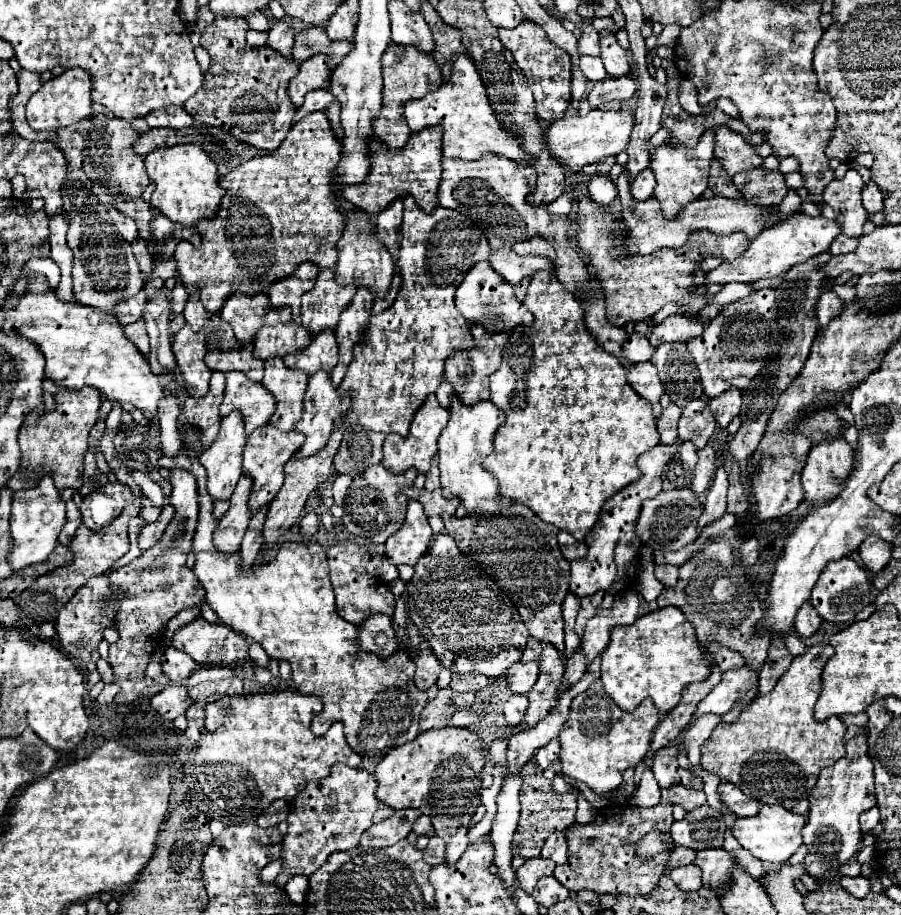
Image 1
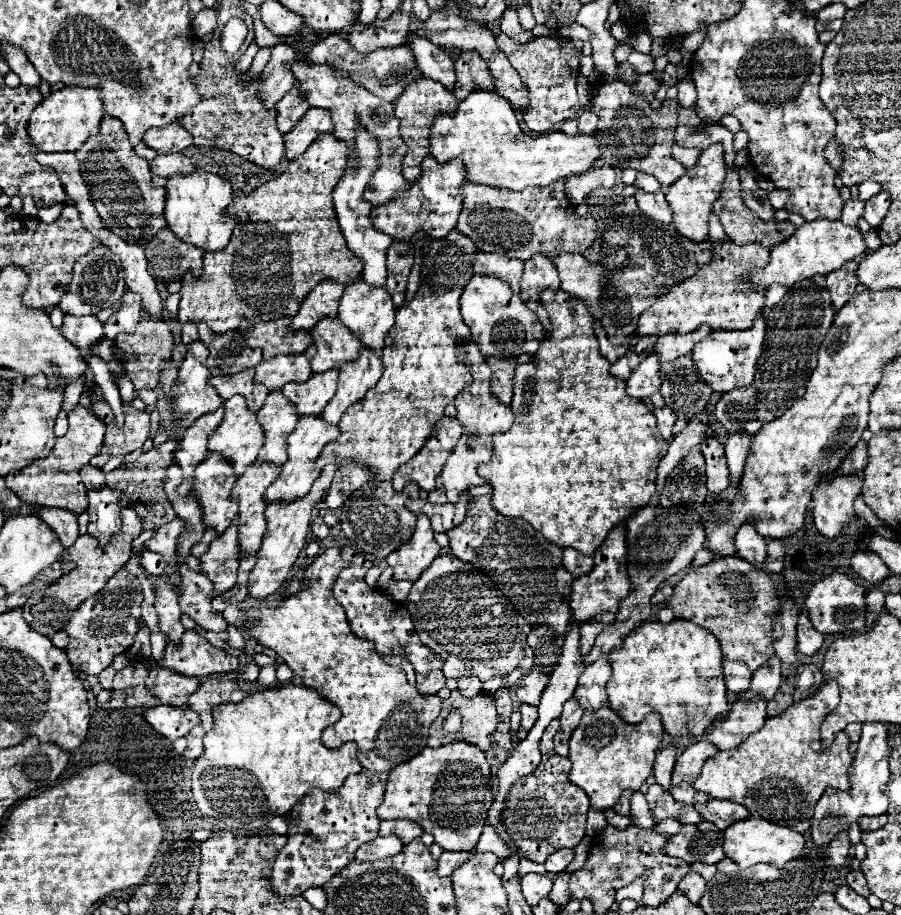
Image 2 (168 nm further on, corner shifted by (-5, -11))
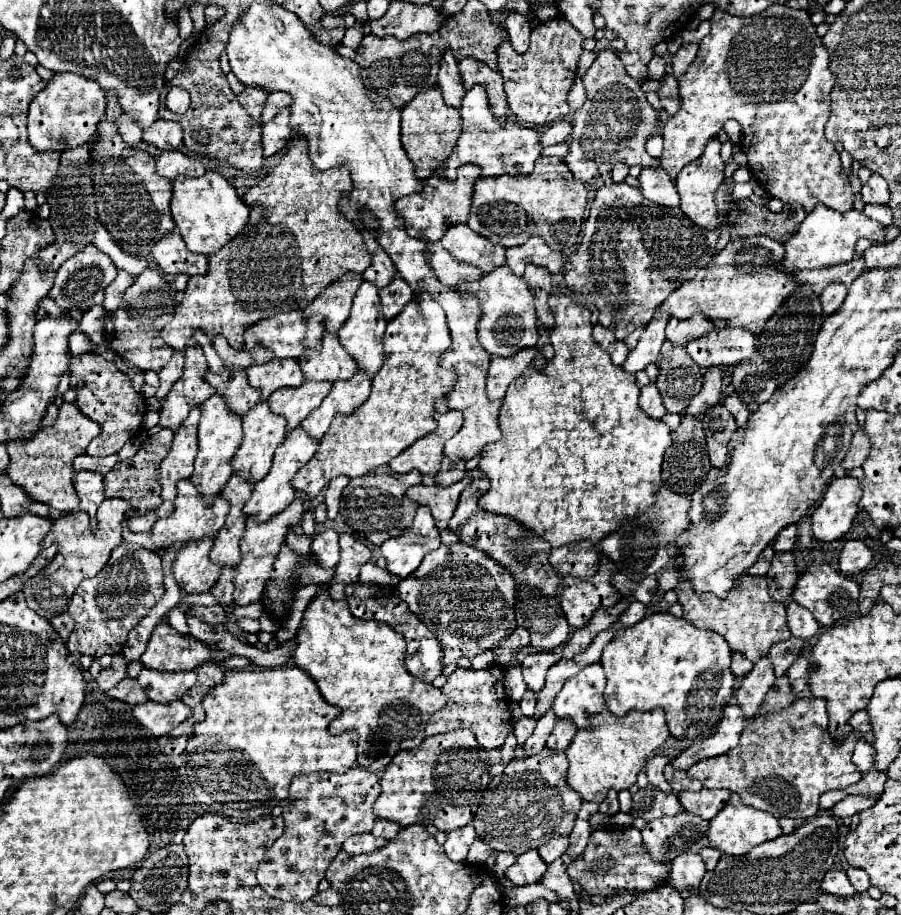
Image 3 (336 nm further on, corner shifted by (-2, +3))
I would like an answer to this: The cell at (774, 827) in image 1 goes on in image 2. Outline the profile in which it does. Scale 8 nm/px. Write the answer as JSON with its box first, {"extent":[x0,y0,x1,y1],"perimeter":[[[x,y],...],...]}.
{"extent":[723,816,805,868],"perimeter":[[[749,816],[747,820],[739,820],[735,824],[731,824],[725,830],[725,842],[723,842],[723,850],[725,854],[739,866],[739,868],[747,868],[759,862],[771,864],[771,866],[779,866],[783,868],[789,860],[795,860],[801,856],[805,848],[805,838],[803,834],[795,832],[793,828],[787,826],[779,826],[773,824],[769,820],[763,820],[761,816]]]}

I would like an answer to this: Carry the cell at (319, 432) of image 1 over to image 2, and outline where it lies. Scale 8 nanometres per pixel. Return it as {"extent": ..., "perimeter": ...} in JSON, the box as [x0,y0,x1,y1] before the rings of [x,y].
{"extent":[265,416,339,502],"perimeter":[[[301,416],[297,422],[297,428],[289,436],[289,460],[283,464],[283,470],[275,484],[271,484],[265,492],[265,502],[277,502],[277,500],[295,500],[299,496],[305,496],[311,488],[311,484],[317,480],[321,474],[319,468],[315,468],[315,460],[321,454],[321,450],[339,436],[339,426],[337,424],[327,424],[321,416]]]}

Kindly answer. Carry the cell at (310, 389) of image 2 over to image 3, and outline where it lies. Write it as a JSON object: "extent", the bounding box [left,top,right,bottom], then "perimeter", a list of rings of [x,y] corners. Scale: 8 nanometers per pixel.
{"extent":[268,380,332,434],"perimeter":[[[306,380],[298,388],[276,390],[268,398],[268,406],[272,408],[274,414],[280,414],[286,418],[286,434],[290,434],[290,430],[298,428],[300,422],[308,418],[308,414],[316,410],[316,406],[320,406],[320,402],[328,396],[330,388],[332,384],[328,382]]]}

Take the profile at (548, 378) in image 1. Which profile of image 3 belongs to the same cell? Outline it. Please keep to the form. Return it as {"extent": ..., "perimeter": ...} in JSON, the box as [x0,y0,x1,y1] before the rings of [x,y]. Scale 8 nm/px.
{"extent":[478,296,672,548],"perimeter":[[[550,296],[548,306],[550,306],[550,310],[552,310],[552,314],[556,318],[556,328],[550,334],[550,344],[554,348],[554,358],[546,364],[544,370],[536,370],[536,368],[530,366],[528,370],[524,370],[524,374],[520,374],[510,384],[510,388],[506,392],[506,398],[504,398],[504,404],[502,404],[502,410],[500,410],[500,428],[504,432],[504,436],[500,440],[502,446],[486,446],[484,448],[484,458],[478,464],[478,468],[490,478],[490,490],[478,500],[478,504],[484,510],[492,512],[492,514],[510,516],[512,520],[516,520],[524,528],[538,534],[538,538],[544,538],[552,548],[560,548],[564,544],[580,542],[580,540],[592,540],[594,544],[598,544],[602,538],[612,534],[612,530],[618,530],[626,520],[636,518],[636,514],[644,514],[656,502],[656,492],[662,488],[660,468],[662,468],[664,452],[672,444],[670,428],[660,420],[652,420],[650,416],[644,414],[644,410],[640,410],[640,406],[638,406],[640,388],[636,386],[636,376],[628,374],[622,366],[612,364],[610,354],[606,350],[602,350],[598,346],[598,342],[592,338],[590,310],[576,304],[570,296]]]}

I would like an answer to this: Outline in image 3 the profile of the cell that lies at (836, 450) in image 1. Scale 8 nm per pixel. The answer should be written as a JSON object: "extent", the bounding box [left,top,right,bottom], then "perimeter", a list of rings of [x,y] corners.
{"extent":[812,478,862,542],"perimeter":[[[832,478],[826,494],[812,514],[814,538],[820,542],[834,542],[842,538],[858,514],[860,496],[862,488],[856,478]]]}

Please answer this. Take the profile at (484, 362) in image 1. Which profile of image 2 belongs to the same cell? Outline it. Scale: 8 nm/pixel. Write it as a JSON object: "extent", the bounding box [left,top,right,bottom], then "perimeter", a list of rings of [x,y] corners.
{"extent":[487,358,519,404],"perimeter":[[[487,358],[487,364],[493,370],[493,378],[491,378],[491,392],[493,396],[497,396],[499,402],[509,404],[511,396],[513,396],[513,370],[519,364],[519,358],[507,358],[507,360],[499,360],[499,358]]]}

